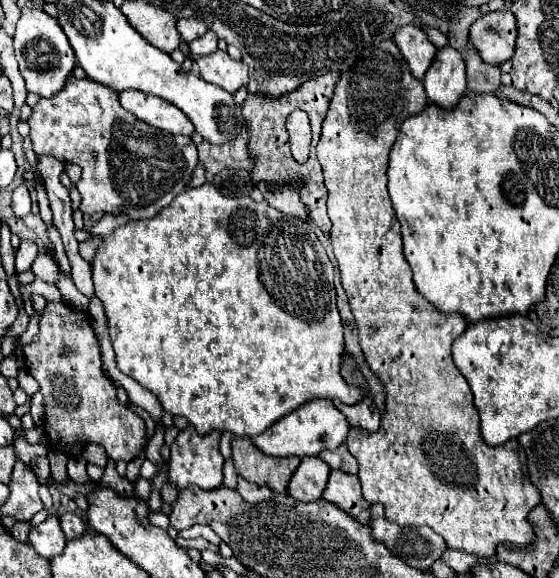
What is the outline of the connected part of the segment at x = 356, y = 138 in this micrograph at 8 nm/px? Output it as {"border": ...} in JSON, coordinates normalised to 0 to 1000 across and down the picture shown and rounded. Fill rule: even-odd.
{"border":[[[687,67],[683,81],[673,85],[662,102],[651,102],[608,130],[576,213],[569,279],[580,292],[587,327],[597,445],[605,452],[612,497],[623,510],[626,535],[644,573],[644,597],[655,628],[669,649],[676,649],[691,680],[691,715],[683,718],[680,742],[662,749],[644,739],[630,739],[619,756],[619,773],[640,798],[640,829],[648,836],[651,863],[662,874],[683,870],[694,901],[712,908],[766,908],[798,933],[805,950],[877,964],[898,936],[912,936],[927,946],[945,946],[955,936],[952,908],[941,894],[945,884],[966,870],[966,856],[937,822],[941,787],[923,760],[905,770],[873,773],[859,756],[859,725],[852,704],[844,701],[841,666],[812,631],[805,611],[812,587],[819,587],[834,569],[834,552],[823,552],[823,545],[798,545],[780,538],[780,531],[769,531],[769,524],[744,507],[733,458],[719,441],[716,386],[705,372],[691,327],[694,261],[708,244],[723,206],[751,196],[762,182],[766,171],[755,140],[737,133],[708,74],[701,67]]]}

